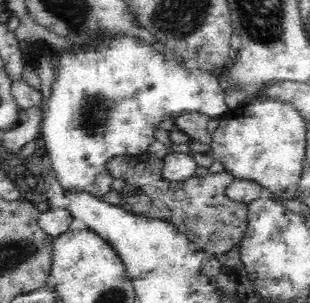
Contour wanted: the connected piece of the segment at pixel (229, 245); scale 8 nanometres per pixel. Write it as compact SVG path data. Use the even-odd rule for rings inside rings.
M145 153L139 157L121 155L109 161L111 174L126 181L121 190L120 206L149 219L172 223L179 233L186 235L197 249L210 257L219 257L234 249L245 233L249 213L247 202L234 200L227 194L227 187L235 179L235 174L223 170L220 173L208 172L203 177L195 174L181 183L167 183L161 179L162 160Z

